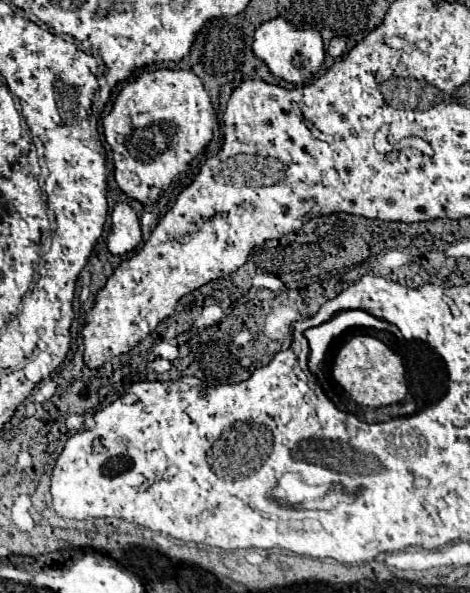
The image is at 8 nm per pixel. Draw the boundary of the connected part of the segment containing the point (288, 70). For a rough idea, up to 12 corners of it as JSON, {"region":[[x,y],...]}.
{"region":[[285,16],[255,30],[253,52],[271,74],[309,82],[323,40]]}

